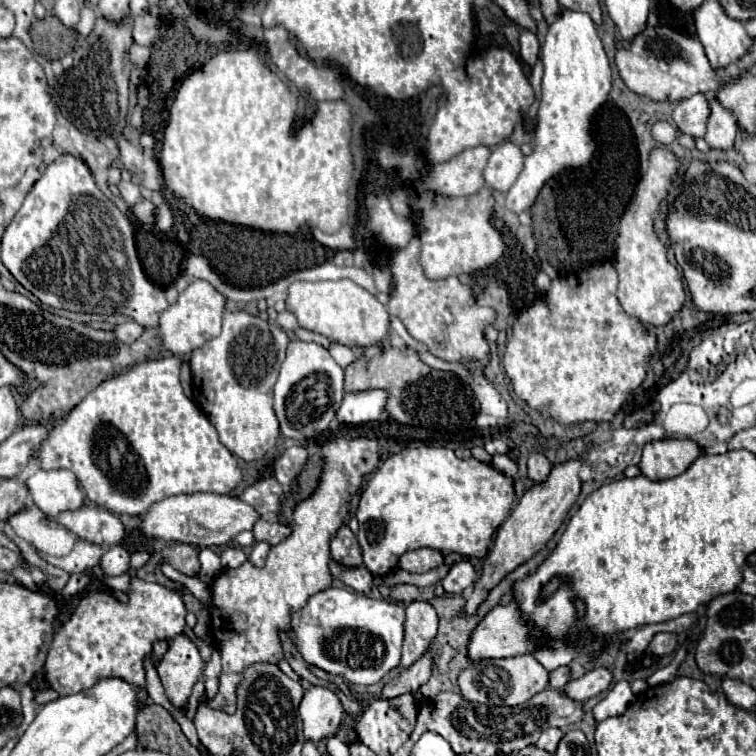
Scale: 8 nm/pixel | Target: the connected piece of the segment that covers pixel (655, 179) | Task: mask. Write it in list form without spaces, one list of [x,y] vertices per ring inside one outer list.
[[[657,146],[649,154],[649,168],[643,174],[635,192],[637,206],[635,210],[626,211],[619,222],[617,232],[617,260],[615,268],[619,274],[617,298],[621,308],[635,316],[639,322],[649,326],[665,326],[669,324],[685,306],[687,294],[683,286],[683,276],[679,268],[669,262],[667,246],[659,240],[655,232],[655,218],[659,214],[661,202],[669,196],[677,170],[681,168],[681,160],[667,148]]]

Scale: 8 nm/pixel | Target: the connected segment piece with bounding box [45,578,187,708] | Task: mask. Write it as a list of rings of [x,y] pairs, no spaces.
[[[131,578],[129,603],[115,600],[105,592],[91,594],[79,602],[71,618],[55,634],[51,650],[45,662],[47,682],[61,696],[77,694],[91,688],[97,680],[107,676],[119,676],[139,688],[141,708],[145,706],[145,672],[143,658],[151,654],[155,640],[167,640],[183,632],[185,606],[175,590],[167,590],[159,584]]]

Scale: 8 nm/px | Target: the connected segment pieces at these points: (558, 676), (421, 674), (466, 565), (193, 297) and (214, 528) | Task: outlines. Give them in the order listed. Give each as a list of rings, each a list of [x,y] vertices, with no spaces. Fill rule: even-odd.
[[[561,666],[549,674],[549,686],[555,690],[563,690],[567,682],[569,682],[569,668],[567,666]]]
[[[427,650],[413,666],[409,666],[395,680],[385,684],[381,698],[395,698],[395,696],[401,696],[407,692],[417,692],[431,678],[433,658],[435,658],[435,652]]]
[[[461,560],[449,568],[447,576],[443,578],[443,588],[447,594],[463,594],[469,586],[475,584],[475,578],[477,572],[473,564],[469,560]]]
[[[207,280],[191,282],[189,288],[179,294],[179,300],[173,306],[169,306],[165,312],[161,312],[159,332],[161,332],[163,348],[173,352],[175,356],[185,356],[195,348],[201,348],[207,340],[219,336],[225,304],[227,298],[221,292],[215,292],[215,288],[207,284]]]
[[[191,494],[191,496],[171,496],[153,504],[147,512],[147,518],[141,524],[141,530],[149,538],[163,538],[193,546],[223,546],[229,544],[239,532],[253,530],[253,524],[261,518],[261,514],[247,502],[241,502],[233,496],[217,496],[217,494]]]

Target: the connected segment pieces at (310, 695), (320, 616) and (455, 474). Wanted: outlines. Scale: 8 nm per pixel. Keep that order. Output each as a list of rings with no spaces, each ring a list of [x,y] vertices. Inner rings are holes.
[[[311,686],[299,706],[303,718],[303,732],[307,740],[321,740],[339,730],[343,706],[337,692],[325,686]]]
[[[329,588],[311,596],[309,604],[293,614],[293,640],[305,662],[347,678],[351,684],[377,684],[389,670],[399,666],[403,646],[405,606],[387,600]]]
[[[407,448],[387,458],[361,494],[357,508],[357,538],[363,548],[363,564],[373,576],[387,576],[389,572],[397,570],[399,556],[403,556],[403,552],[411,552],[423,546],[437,548],[443,554],[459,552],[467,558],[483,558],[493,542],[495,530],[509,516],[513,500],[513,480],[497,472],[493,466],[487,466],[475,458],[461,460],[449,448]]]

